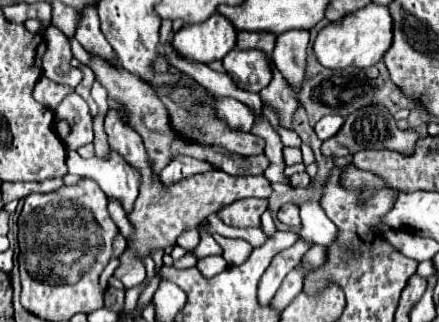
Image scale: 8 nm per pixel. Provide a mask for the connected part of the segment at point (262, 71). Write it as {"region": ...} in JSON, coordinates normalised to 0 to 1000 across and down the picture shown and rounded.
{"region":[[[533,152],[510,183],[510,220],[556,276],[592,283],[620,252],[615,177],[588,152]]]}

